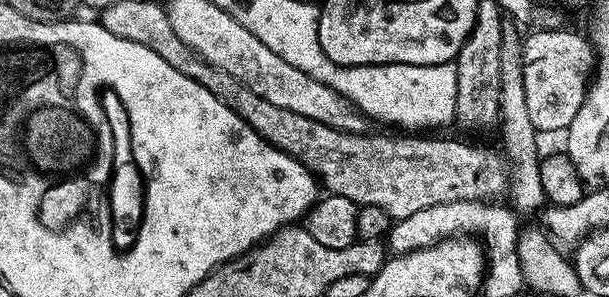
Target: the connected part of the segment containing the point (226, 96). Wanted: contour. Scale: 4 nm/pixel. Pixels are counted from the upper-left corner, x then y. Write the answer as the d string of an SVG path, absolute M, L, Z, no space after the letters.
M213 70L210 86L212 92L223 101L238 117L242 117L253 127L262 119L260 136L273 143L279 151L293 155L302 161L308 170L322 184L323 190L330 195L350 197L361 207L366 205L382 205L386 213L390 213L393 221L402 217L410 217L410 213L418 213L418 209L430 209L430 205L442 205L446 201L500 201L508 195L510 167L505 156L499 150L491 151L488 147L475 147L472 143L463 143L460 139L423 139L420 133L398 133L402 135L372 135L373 133L346 133L332 129L330 125L322 125L322 121L314 121L314 117L302 117L302 113L286 113L286 109L276 111L270 105L254 97L254 92L246 89L242 81L230 77L230 73Z

